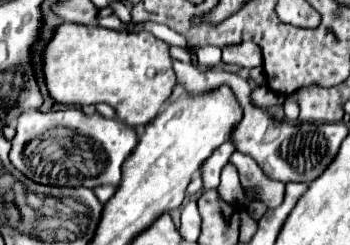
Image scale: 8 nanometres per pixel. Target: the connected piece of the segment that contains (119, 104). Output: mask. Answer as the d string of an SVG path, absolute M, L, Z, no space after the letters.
M63 23L57 27L45 51L45 77L51 97L65 105L107 103L115 109L119 121L129 127L149 125L171 97L177 83L171 65L169 45L151 33L111 31Z

